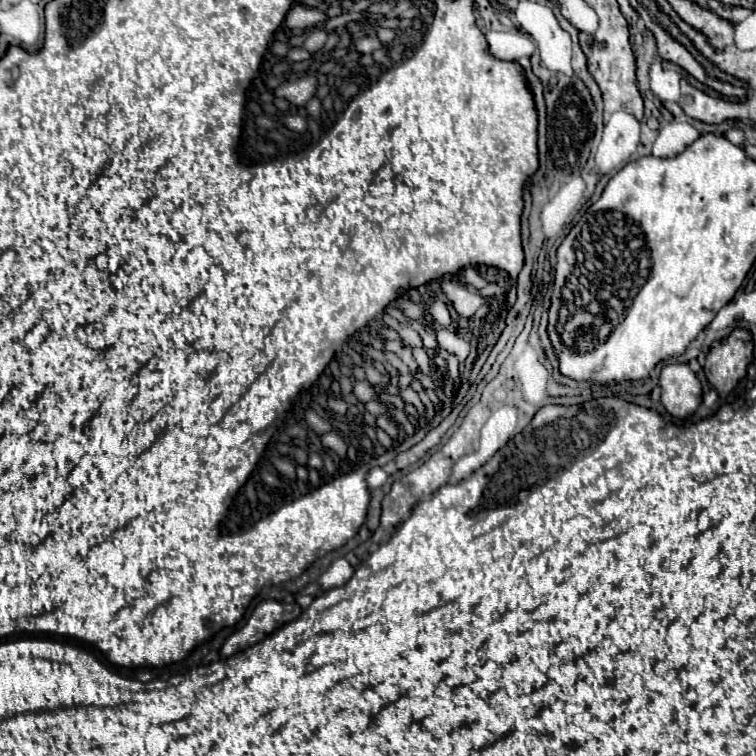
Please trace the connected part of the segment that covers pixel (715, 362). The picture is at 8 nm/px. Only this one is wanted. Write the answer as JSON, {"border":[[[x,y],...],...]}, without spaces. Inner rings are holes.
{"border":[[[734,329],[722,343],[710,347],[706,355],[704,373],[708,383],[718,393],[730,393],[738,381],[746,375],[746,367],[752,361],[752,335],[748,329]]]}

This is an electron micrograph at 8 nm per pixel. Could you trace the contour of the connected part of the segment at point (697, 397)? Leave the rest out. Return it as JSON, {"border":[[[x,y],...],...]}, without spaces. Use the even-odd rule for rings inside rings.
{"border":[[[668,363],[660,373],[662,405],[674,417],[690,417],[702,403],[702,385],[688,363]]]}

